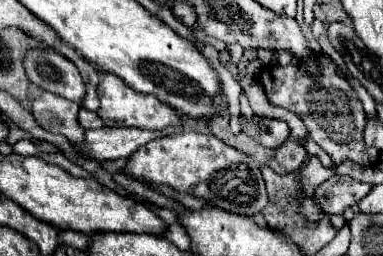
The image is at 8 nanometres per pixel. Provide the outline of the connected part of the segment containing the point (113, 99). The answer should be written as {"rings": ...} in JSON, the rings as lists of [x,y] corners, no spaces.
{"rings":[[[101,72],[99,98],[101,98],[101,106],[97,114],[101,116],[105,126],[135,126],[141,130],[165,130],[167,126],[181,126],[181,118],[177,116],[177,112],[173,112],[173,108],[157,102],[153,96],[135,92],[115,74]]]}

